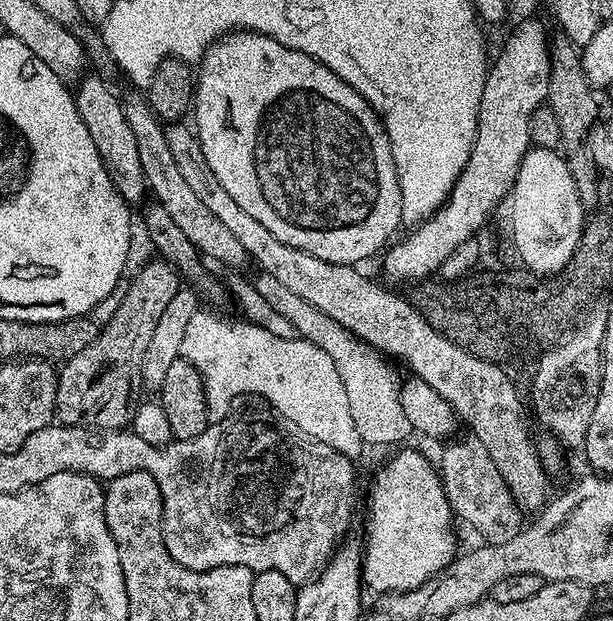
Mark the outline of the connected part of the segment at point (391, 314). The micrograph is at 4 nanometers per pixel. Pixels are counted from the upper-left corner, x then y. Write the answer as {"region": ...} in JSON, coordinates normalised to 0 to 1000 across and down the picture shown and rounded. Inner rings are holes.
{"region":[[[281,198],[269,206],[268,216],[271,230],[277,230],[277,245],[284,248],[284,258],[290,261],[297,283],[303,287],[305,298],[323,312],[323,320],[330,320],[330,329],[388,383],[388,391],[395,391],[400,407],[413,422],[419,420],[424,425],[423,432],[429,438],[447,443],[447,449],[454,449],[454,456],[462,456],[468,465],[480,469],[480,475],[499,481],[499,488],[512,488],[512,494],[519,494],[519,501],[538,507],[538,514],[545,514],[545,520],[568,530],[597,557],[635,576],[648,575],[649,580],[661,581],[672,593],[670,599],[685,607],[690,615],[698,617],[718,639],[728,644],[755,683],[757,680],[763,683],[765,691],[775,700],[772,704],[775,712],[793,723],[799,739],[806,741],[806,749],[812,752],[814,763],[825,771],[829,787],[843,805],[843,812],[858,823],[863,823],[861,820],[874,823],[887,816],[896,799],[894,768],[889,758],[892,754],[881,738],[873,709],[868,710],[858,671],[858,668],[861,670],[860,657],[856,651],[853,655],[848,636],[821,589],[768,572],[742,549],[715,535],[692,512],[692,507],[684,504],[664,477],[651,478],[649,473],[638,472],[631,465],[631,462],[635,464],[631,457],[626,461],[618,459],[613,452],[605,452],[597,441],[586,440],[589,436],[586,432],[551,424],[532,424],[532,417],[519,417],[519,411],[486,404],[480,398],[460,391],[460,385],[447,385],[447,378],[440,378],[440,372],[434,372],[434,366],[427,366],[427,359],[421,359],[421,353],[401,346],[401,340],[395,340],[395,333],[388,333],[388,327],[382,327],[382,320],[369,308],[369,301],[362,301],[362,295],[356,295],[356,282],[349,282],[349,275],[343,275],[343,262],[336,262],[336,250],[330,250],[326,225],[320,222],[318,213],[308,203],[305,208],[300,198]]]}

